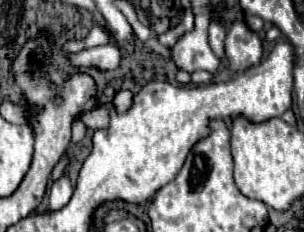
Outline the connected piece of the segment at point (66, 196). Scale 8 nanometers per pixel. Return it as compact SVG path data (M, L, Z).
M61 176L59 180L55 180L49 192L49 210L57 212L63 206L67 206L67 202L71 200L71 194L73 194L73 188L67 176Z

